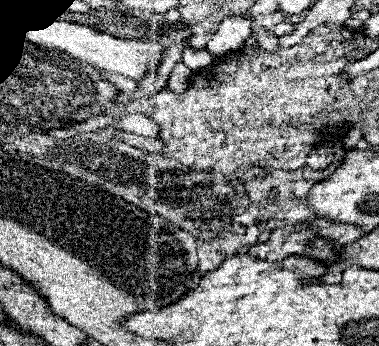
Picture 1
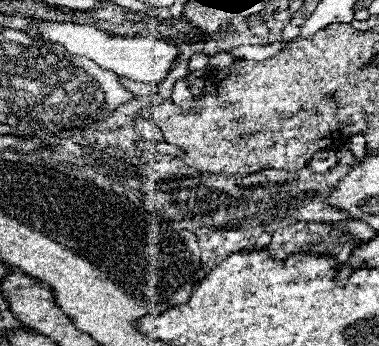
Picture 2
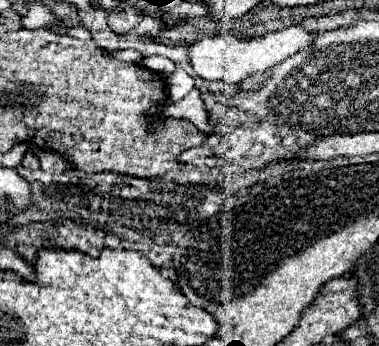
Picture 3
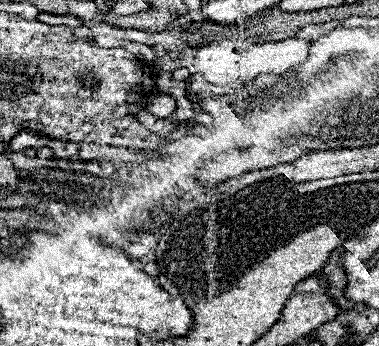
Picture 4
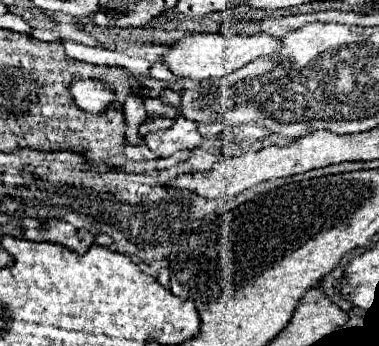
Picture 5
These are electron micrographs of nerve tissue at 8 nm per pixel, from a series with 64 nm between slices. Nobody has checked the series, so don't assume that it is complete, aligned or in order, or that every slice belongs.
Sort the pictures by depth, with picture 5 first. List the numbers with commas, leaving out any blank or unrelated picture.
5, 4, 3, 2, 1

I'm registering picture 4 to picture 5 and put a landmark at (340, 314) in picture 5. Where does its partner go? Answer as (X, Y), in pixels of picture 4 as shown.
(325, 308)

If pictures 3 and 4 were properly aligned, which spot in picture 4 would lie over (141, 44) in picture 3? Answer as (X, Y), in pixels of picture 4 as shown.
(140, 29)

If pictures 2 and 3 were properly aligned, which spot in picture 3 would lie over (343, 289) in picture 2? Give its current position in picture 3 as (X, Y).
(35, 289)

